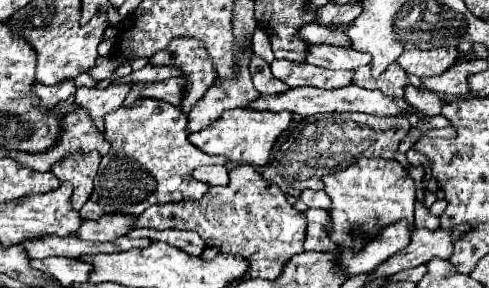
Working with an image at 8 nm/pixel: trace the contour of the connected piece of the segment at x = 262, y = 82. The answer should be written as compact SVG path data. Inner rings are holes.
M253 55L251 57L251 63L249 63L249 71L251 71L251 79L253 79L253 85L255 89L261 93L261 95L273 95L273 93L281 93L285 89L289 89L285 83L277 81L269 69L269 63L259 57L259 55Z

